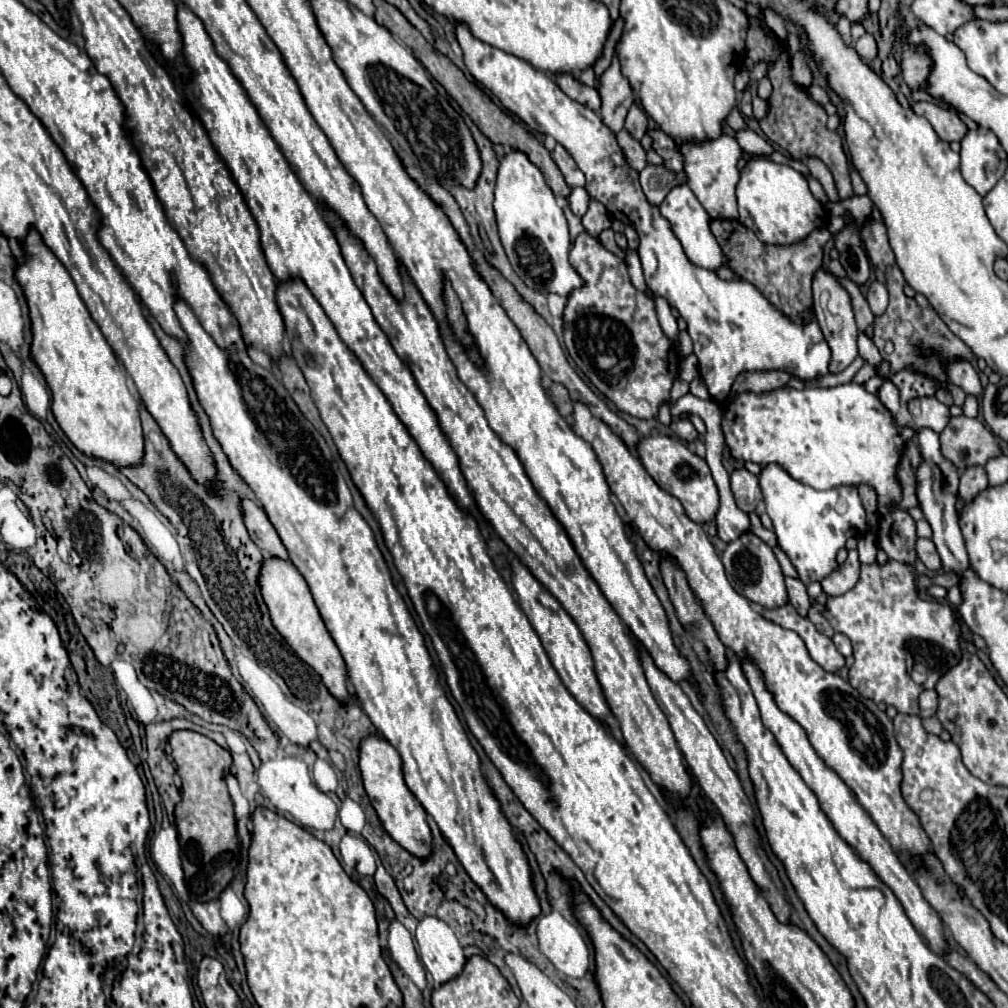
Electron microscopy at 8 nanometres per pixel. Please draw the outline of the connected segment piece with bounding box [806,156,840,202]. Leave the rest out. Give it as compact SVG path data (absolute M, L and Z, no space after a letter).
M808 156L808 158L806 158L806 164L808 164L808 168L810 168L810 174L824 186L830 202L840 202L838 190L836 190L836 186L834 186L834 178L832 178L828 166L826 166L824 162L820 162L818 158L814 158L814 156Z

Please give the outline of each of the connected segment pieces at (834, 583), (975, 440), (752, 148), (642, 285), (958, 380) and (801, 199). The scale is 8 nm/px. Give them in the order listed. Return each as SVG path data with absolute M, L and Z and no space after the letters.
M848 550L848 558L842 566L838 566L826 580L822 580L822 588L828 596L840 596L854 588L860 576L860 562L858 562L858 550Z
M966 416L950 418L948 426L940 432L942 456L950 460L958 472L970 466L986 464L1000 454L994 434L980 422Z
M740 130L740 132L736 132L736 140L738 140L738 144L742 146L742 150L746 150L746 152L750 152L750 154L766 154L766 156L770 156L772 152L774 152L774 148L772 148L772 144L770 142L766 142L764 138L760 138L756 132L752 132L752 130Z
M626 250L626 256L624 256L624 262L626 262L626 268L628 268L628 274L630 274L630 280L632 284L642 290L642 292L650 292L648 286L646 286L646 280L644 280L644 272L642 272L642 264L640 264L640 258L638 258L638 252L636 250Z
M956 360L952 364L946 366L946 372L948 372L948 378L954 386L960 386L966 394L972 394L976 398L982 398L982 384L980 384L980 378L976 374L976 370L970 366L970 362L966 360Z
M766 158L750 160L742 170L736 186L740 222L754 230L764 244L796 244L812 230L822 228L828 220L824 206L812 196L808 180L790 166L776 164Z

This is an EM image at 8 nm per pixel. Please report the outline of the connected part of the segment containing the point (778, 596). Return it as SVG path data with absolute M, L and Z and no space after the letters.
M746 532L738 540L730 542L722 554L722 564L726 568L726 576L728 576L730 584L734 586L734 590L738 594L746 596L748 600L752 600L764 608L778 608L788 602L782 568L776 560L772 548L766 542L762 542L756 534Z

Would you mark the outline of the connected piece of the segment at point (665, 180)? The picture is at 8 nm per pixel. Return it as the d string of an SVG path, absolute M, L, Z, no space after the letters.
M646 166L642 172L640 172L640 186L644 190L644 196L646 200L652 204L652 206L658 206L664 196L678 184L684 184L686 182L686 176L684 172L680 174L674 174L670 172L668 168L664 166Z

